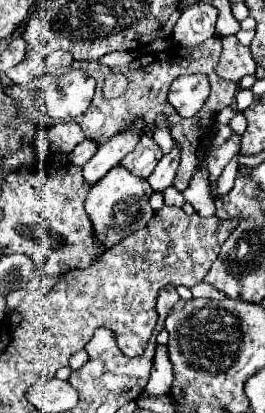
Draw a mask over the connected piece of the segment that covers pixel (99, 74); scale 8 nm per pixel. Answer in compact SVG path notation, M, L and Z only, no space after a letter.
M75 62L75 66L77 66L77 68L87 70L87 72L97 80L97 90L101 90L101 86L103 86L103 82L105 82L105 78L107 78L111 72L115 72L115 70L107 68L107 66L105 66L105 64L101 64L101 62Z

